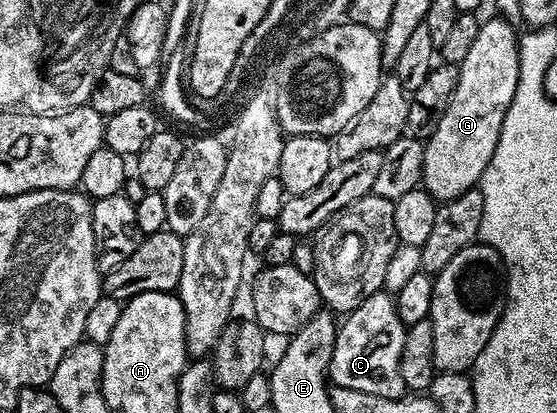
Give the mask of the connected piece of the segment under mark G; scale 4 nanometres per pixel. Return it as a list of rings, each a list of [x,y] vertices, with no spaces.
[[[495,18],[481,22],[470,53],[458,64],[460,76],[454,97],[446,113],[442,113],[442,121],[438,121],[434,133],[424,143],[422,186],[437,201],[458,197],[479,184],[486,165],[490,165],[490,157],[494,157],[506,109],[514,101],[514,89],[518,89],[518,31],[505,18]]]

